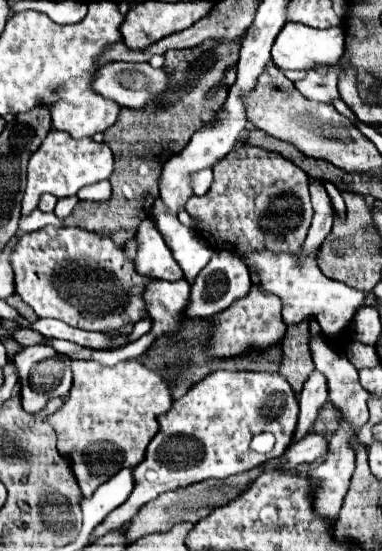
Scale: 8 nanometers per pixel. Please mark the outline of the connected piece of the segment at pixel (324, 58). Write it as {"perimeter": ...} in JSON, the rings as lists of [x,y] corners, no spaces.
{"perimeter":[[[287,22],[277,36],[277,42],[273,44],[273,62],[281,70],[311,70],[315,66],[331,66],[341,60],[343,54],[343,30],[329,28],[329,30],[317,30],[309,26],[299,26],[293,22]]]}

